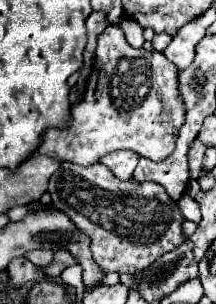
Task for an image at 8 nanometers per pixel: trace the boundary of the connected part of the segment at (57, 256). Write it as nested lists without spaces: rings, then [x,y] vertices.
[[[56,251],[54,253],[54,261],[46,267],[46,273],[50,273],[52,277],[60,277],[60,273],[70,267],[70,265],[76,265],[78,261],[74,261],[74,255],[70,255],[68,251]]]

